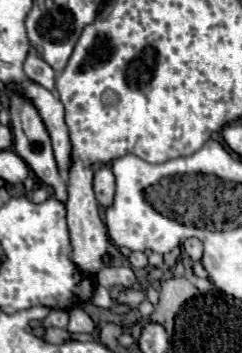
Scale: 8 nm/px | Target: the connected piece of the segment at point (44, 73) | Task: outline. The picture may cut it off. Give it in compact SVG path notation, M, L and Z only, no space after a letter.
M34 51L28 53L28 57L24 61L24 71L32 81L54 91L54 69L46 61L42 61Z

